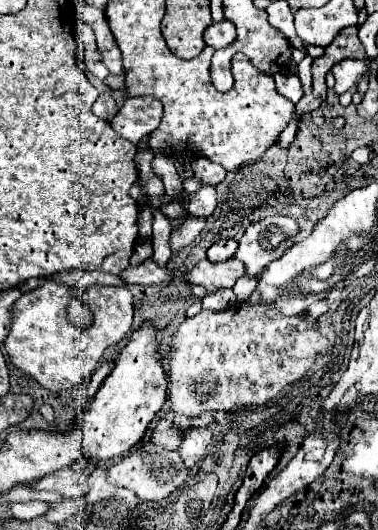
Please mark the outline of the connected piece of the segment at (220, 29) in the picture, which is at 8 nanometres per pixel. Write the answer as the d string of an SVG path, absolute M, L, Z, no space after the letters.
M219 21L219 23L211 23L207 27L207 31L203 33L205 37L205 43L215 47L215 49L221 49L225 45L229 45L233 39L235 39L235 25L229 23L229 21Z

